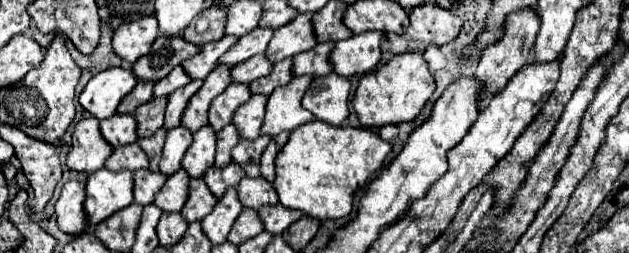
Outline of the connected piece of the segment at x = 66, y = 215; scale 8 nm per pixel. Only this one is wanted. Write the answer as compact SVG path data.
M87 174L73 176L61 190L61 196L55 204L57 224L67 234L81 234L87 230L87 214L83 210L85 202L85 182Z

